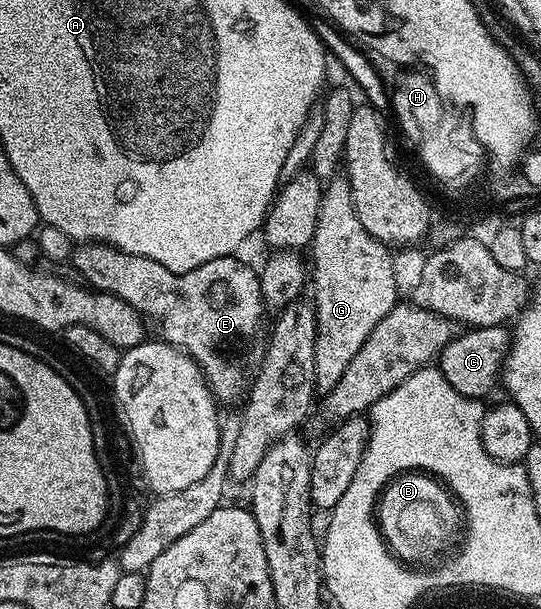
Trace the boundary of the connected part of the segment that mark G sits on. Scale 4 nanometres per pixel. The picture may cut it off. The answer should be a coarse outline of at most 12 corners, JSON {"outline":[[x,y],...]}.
{"outline":[[326,180],[309,248],[315,385],[331,391],[399,295],[395,259]]}

